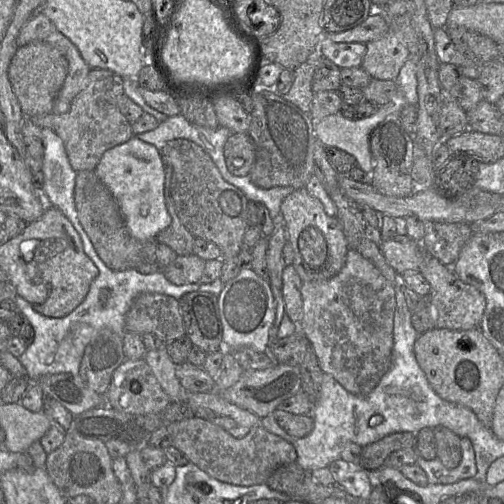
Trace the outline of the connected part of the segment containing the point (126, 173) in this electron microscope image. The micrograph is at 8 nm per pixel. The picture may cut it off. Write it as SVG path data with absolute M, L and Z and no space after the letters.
M133 136L129 141L107 150L94 172L116 199L132 237L156 240L157 235L171 224L164 198L164 166L156 147Z

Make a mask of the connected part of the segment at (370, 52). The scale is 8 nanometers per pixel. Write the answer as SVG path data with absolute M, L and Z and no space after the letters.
M392 32L366 46L361 67L374 79L395 81L400 69L410 58L406 46Z

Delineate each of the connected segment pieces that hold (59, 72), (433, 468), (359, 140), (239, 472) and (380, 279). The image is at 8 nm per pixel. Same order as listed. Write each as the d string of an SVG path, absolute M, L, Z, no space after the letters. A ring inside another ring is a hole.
M33 41L18 47L8 76L25 117L49 114L54 110L57 95L68 73L68 62L60 50L47 42Z
M444 426L433 428L436 442L437 458L434 460L425 460L419 457L416 464L421 467L431 485L453 484L464 479L474 478L477 473L475 461L475 451L469 438L460 437L452 430Z
M398 92L397 97L382 105L372 116L349 120L339 112L314 122L314 134L323 146L343 150L355 157L358 167L373 174L373 157L369 150L371 132L391 113L401 113L406 102Z
M200 417L172 422L172 446L182 452L212 478L237 486L265 484L275 469L293 464L297 454L293 445L268 432L261 424L241 438L235 438L220 426Z
M350 248L341 271L328 280L302 282L301 297L303 318L298 324L299 331L312 346L323 373L331 375L347 391L355 395L369 395L390 370L392 364L396 310L395 285L357 249Z

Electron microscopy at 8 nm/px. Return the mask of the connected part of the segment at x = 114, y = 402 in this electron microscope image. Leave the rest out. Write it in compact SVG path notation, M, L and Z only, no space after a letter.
M125 359L114 371L105 394L107 404L130 414L161 412L171 399L143 359Z

